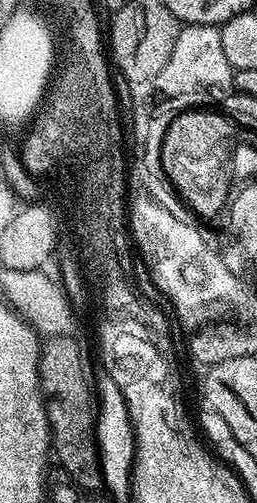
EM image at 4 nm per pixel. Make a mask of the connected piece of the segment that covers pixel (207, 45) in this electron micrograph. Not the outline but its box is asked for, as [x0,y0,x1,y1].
[154,24,234,100]

